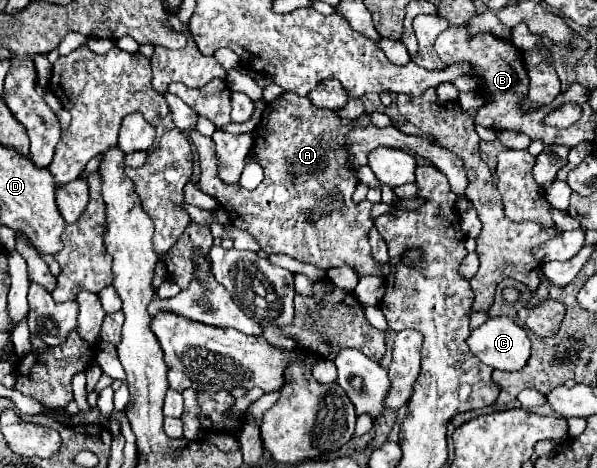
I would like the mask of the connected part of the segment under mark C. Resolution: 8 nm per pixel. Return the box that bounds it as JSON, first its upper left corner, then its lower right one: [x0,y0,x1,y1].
[467,318,531,370]

